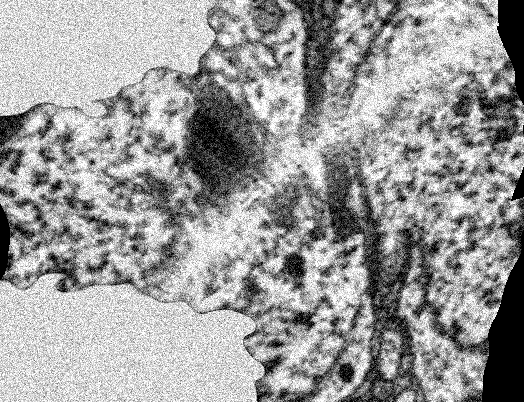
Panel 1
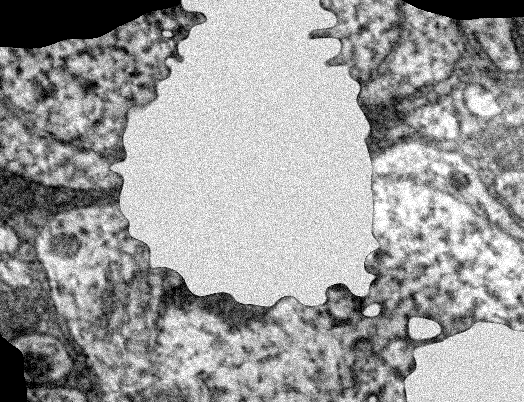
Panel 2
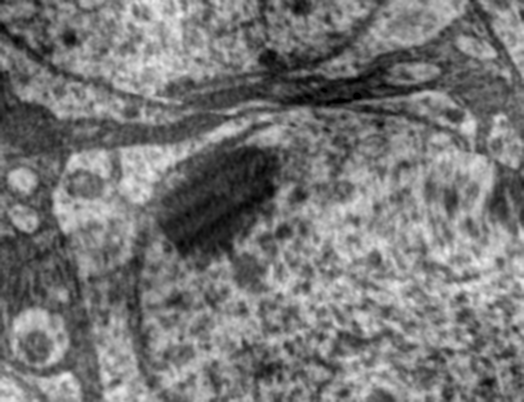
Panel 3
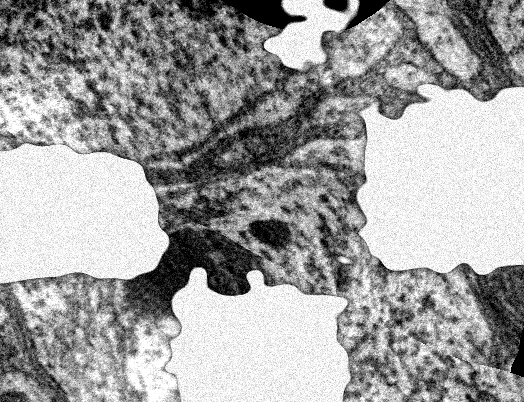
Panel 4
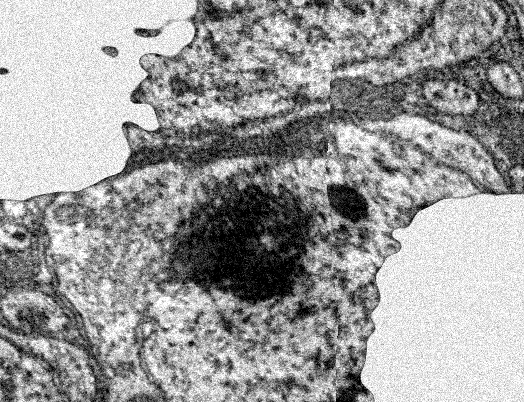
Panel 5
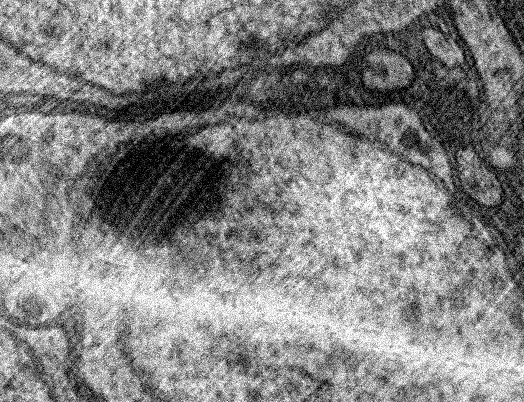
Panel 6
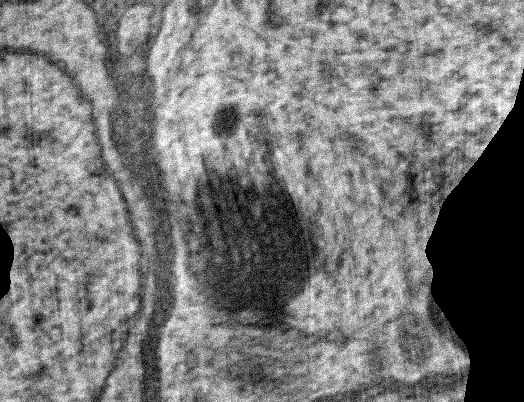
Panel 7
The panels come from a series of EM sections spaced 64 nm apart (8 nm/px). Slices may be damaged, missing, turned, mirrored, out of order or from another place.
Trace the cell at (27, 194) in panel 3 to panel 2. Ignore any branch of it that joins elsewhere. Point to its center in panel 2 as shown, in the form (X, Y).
(5, 239)

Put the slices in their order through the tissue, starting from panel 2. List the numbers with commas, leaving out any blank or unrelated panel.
2, 7, 5, 4, 1, 6, 3

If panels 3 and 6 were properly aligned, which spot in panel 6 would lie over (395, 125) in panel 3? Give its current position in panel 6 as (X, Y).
(369, 157)

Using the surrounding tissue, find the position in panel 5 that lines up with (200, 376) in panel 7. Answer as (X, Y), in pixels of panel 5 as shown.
(116, 217)

